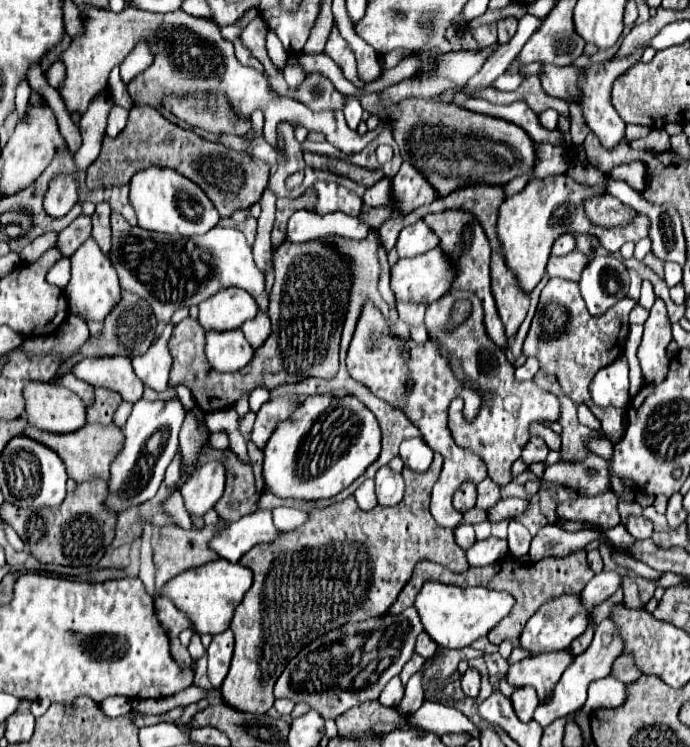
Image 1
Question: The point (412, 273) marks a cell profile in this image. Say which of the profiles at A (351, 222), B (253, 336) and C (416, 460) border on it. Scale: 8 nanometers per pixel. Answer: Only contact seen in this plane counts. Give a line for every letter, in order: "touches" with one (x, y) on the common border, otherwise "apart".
A: apart
B: apart
C: apart

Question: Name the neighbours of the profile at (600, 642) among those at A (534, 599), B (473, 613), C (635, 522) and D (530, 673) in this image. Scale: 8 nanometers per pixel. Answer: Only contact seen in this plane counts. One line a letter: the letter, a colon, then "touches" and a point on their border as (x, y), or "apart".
A: apart
B: apart
C: apart
D: touches (562, 674)

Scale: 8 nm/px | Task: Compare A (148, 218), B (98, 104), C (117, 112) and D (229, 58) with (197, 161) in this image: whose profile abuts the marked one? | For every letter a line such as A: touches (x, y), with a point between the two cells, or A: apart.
A: touches (184, 177)
B: touches (98, 154)
C: touches (122, 130)
D: touches (148, 105)

